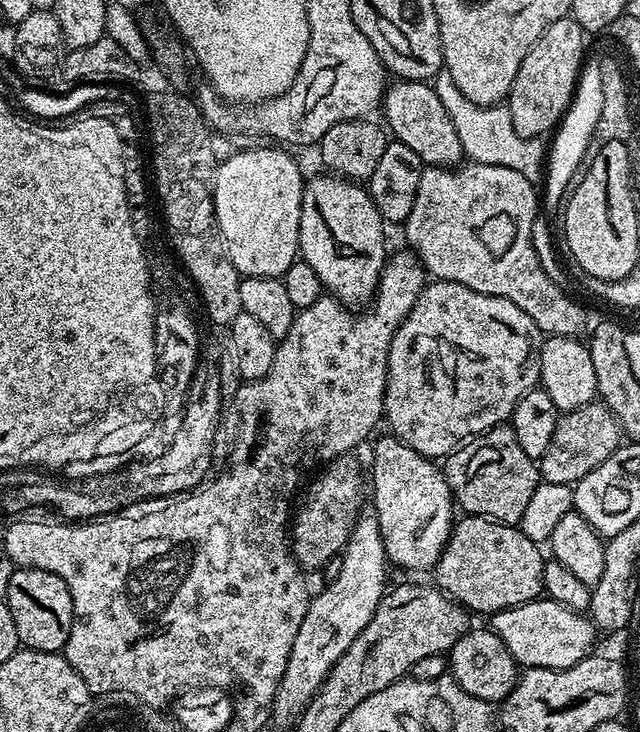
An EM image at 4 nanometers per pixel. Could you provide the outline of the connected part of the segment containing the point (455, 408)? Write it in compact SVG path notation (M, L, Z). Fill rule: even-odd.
M433 279L431 282L425 283L424 288L418 294L418 298L410 310L410 314L404 317L404 321L401 324L397 324L396 333L392 335L392 341L390 342L383 419L386 424L388 420L389 426L392 427L389 428L391 435L401 440L404 444L409 444L411 448L418 450L426 457L437 458L436 456L440 456L439 458L444 458L453 450L459 448L469 438L475 438L481 432L488 432L491 428L503 425L511 417L516 403L532 387L540 384L541 341L539 339L536 340L536 336L538 337L538 329L534 321L522 310L518 310L518 306L514 306L514 302L510 302L506 298L478 294L458 282L450 282L449 280Z

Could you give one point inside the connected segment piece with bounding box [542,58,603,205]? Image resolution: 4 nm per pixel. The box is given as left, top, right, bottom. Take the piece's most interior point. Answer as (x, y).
(573, 133)

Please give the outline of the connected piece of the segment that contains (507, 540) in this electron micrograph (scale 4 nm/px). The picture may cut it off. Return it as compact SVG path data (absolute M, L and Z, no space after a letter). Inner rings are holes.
M461 515L452 525L444 553L434 569L435 587L451 596L469 613L495 614L519 604L529 604L544 592L545 554L511 524L494 524L481 516Z

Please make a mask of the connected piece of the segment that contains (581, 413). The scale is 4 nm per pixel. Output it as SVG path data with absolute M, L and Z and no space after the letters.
M593 402L573 412L563 413L557 419L543 458L538 461L542 480L575 485L576 481L590 474L590 470L606 462L606 458L614 454L621 444L620 422L607 404Z

